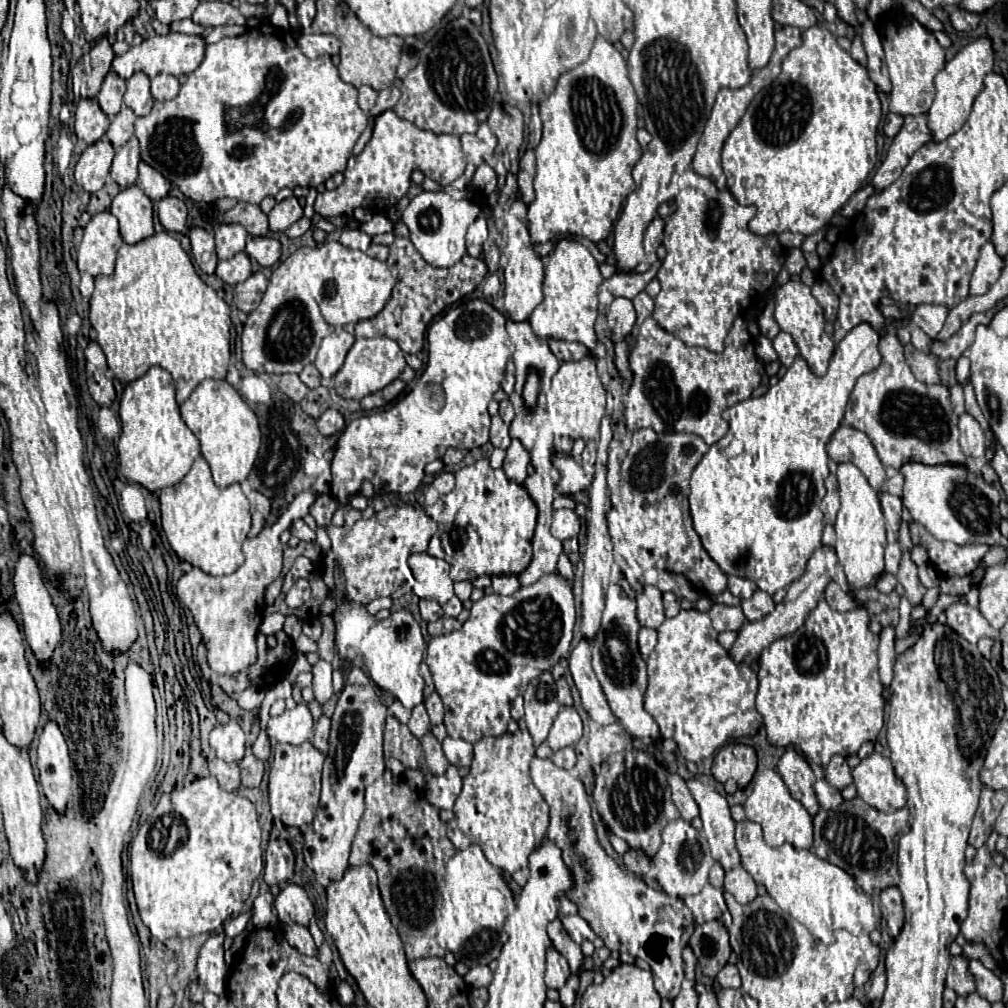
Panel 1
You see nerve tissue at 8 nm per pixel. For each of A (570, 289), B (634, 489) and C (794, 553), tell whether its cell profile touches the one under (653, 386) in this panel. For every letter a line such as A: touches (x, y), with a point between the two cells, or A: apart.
A: apart
B: touches (674, 432)
C: touches (726, 420)

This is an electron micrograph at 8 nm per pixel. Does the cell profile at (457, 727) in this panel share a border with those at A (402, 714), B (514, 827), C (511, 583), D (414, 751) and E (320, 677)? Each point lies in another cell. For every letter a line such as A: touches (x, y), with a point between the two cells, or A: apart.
A: apart
B: touches (489, 735)
C: touches (507, 595)
D: apart
E: apart

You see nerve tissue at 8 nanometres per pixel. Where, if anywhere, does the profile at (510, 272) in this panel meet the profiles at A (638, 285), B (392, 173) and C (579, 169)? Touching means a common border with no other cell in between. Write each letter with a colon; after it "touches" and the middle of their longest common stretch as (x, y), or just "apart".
A: apart
B: apart
C: touches (529, 234)

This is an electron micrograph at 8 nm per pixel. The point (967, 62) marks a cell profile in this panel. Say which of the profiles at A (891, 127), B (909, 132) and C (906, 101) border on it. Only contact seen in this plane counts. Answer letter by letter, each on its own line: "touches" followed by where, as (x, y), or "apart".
A: apart
B: touches (929, 126)
C: touches (935, 87)

